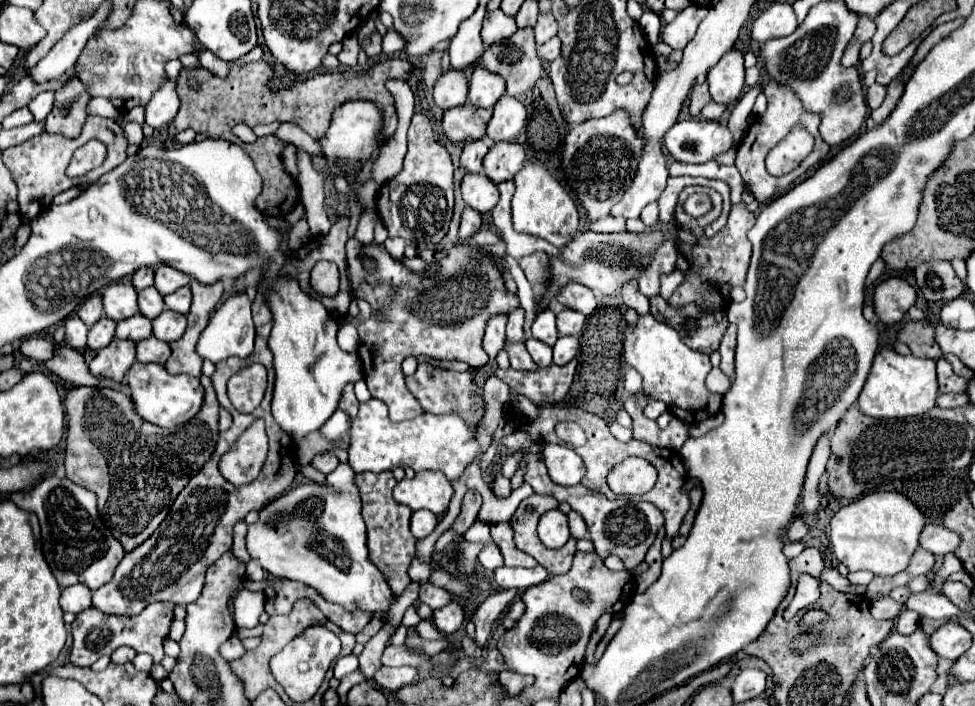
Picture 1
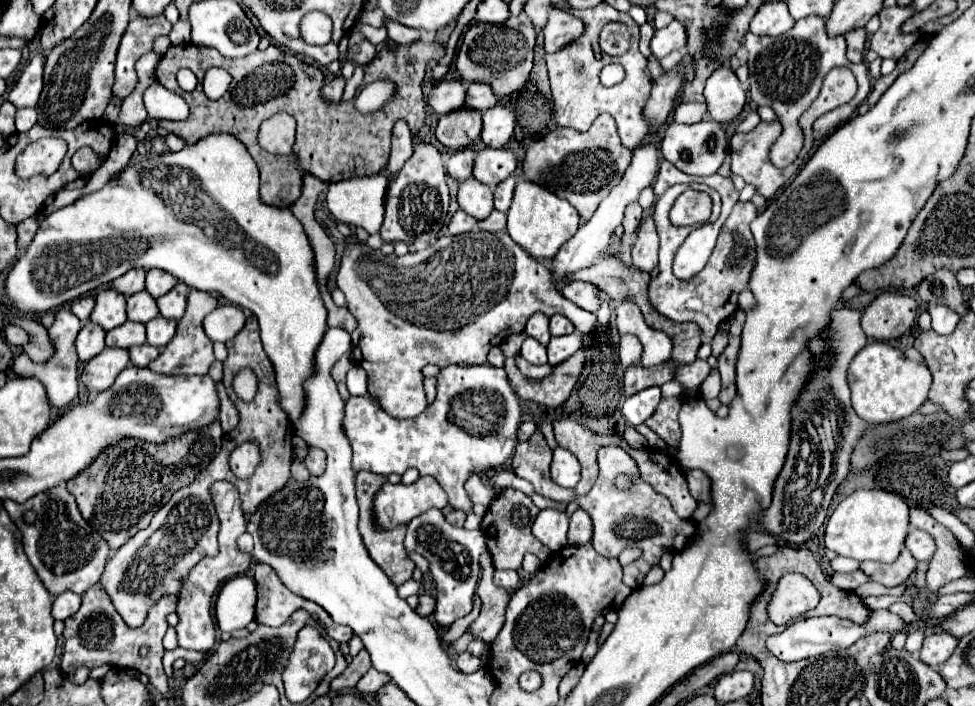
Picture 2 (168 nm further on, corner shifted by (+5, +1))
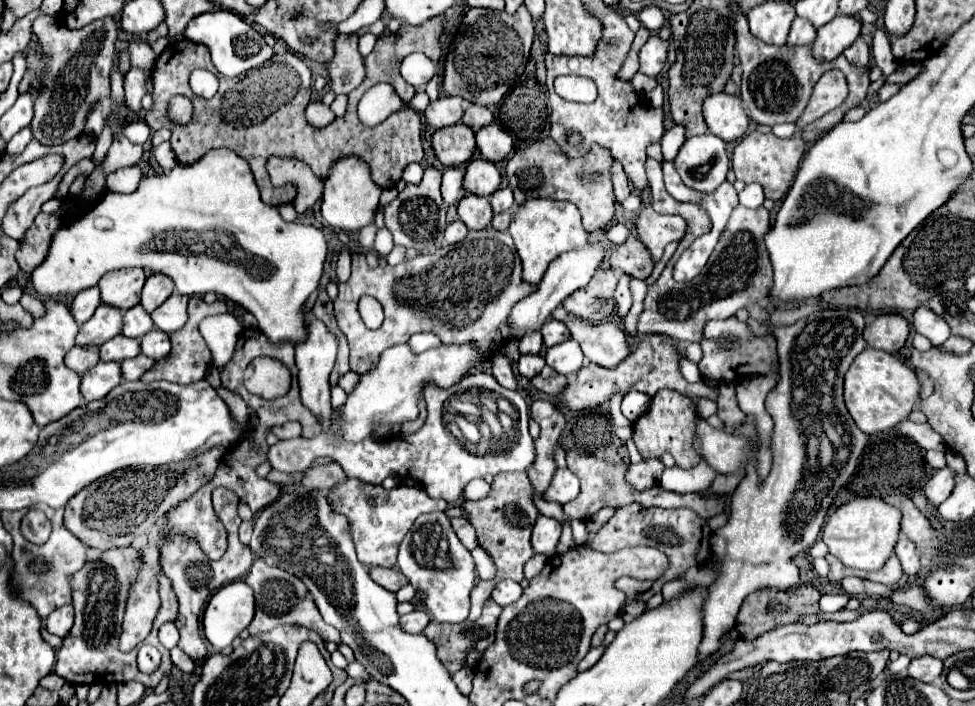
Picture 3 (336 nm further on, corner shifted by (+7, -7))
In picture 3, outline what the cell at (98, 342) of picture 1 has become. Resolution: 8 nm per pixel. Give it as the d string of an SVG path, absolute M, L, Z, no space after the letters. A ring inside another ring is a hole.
M74 346L66 356L64 356L64 362L68 368L72 368L74 372L82 374L86 372L88 368L96 366L100 360L98 356L98 348L96 346Z

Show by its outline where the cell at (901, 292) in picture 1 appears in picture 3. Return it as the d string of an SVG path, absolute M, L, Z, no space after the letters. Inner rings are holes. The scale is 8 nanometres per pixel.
M880 314L864 328L864 340L870 348L896 354L910 334L910 324L900 314Z

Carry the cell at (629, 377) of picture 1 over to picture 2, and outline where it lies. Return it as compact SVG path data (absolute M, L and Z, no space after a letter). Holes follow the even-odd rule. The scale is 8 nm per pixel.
M624 334L620 338L618 350L620 350L620 360L622 360L624 368L636 364L642 358L642 344L634 334Z

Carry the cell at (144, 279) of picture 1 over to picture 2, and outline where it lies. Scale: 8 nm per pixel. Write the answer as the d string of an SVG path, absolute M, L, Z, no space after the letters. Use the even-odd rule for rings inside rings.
M132 268L130 272L112 280L110 288L124 294L124 296L132 296L132 294L144 290L144 276L146 276L146 272L142 268Z

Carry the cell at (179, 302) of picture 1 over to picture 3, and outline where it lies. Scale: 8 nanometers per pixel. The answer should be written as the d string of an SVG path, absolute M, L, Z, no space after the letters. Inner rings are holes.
M174 292L162 306L158 306L150 316L156 324L156 328L160 328L162 332L172 334L174 330L182 328L188 320L186 314L186 306L188 306L188 296L182 296L178 292Z

